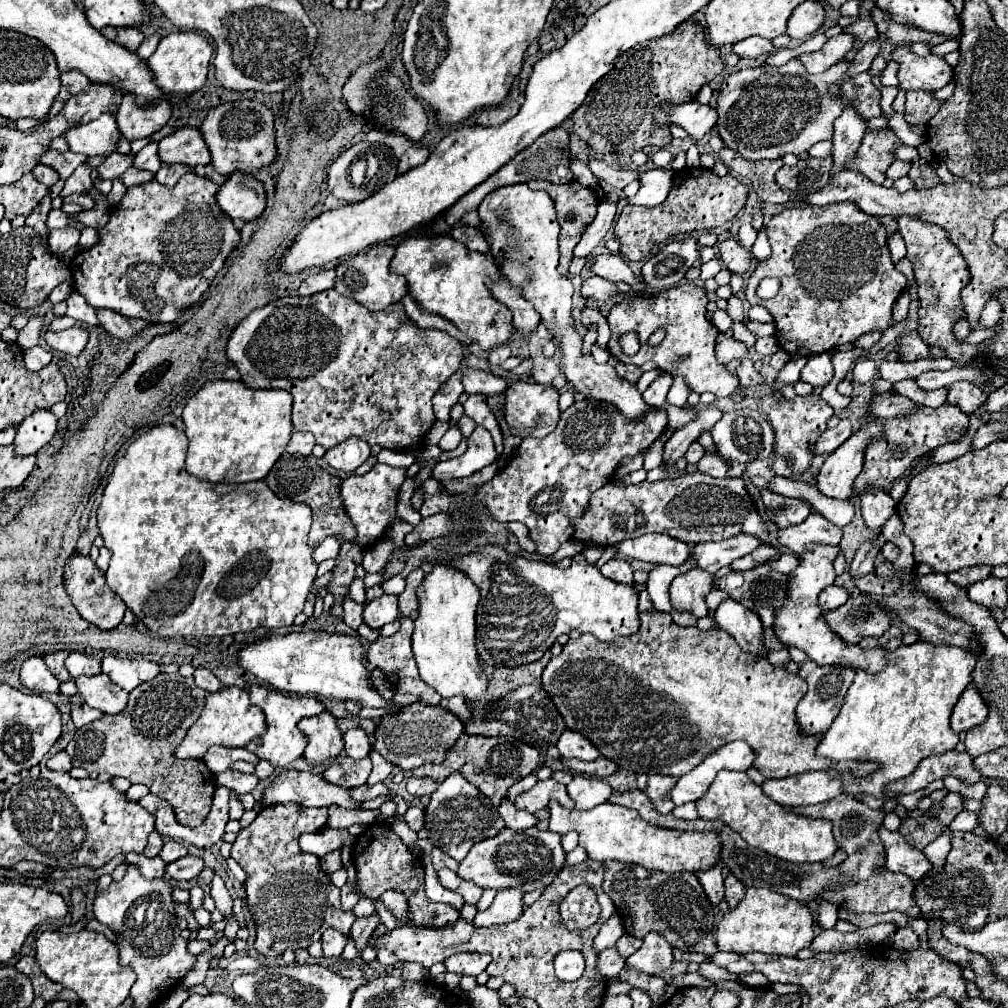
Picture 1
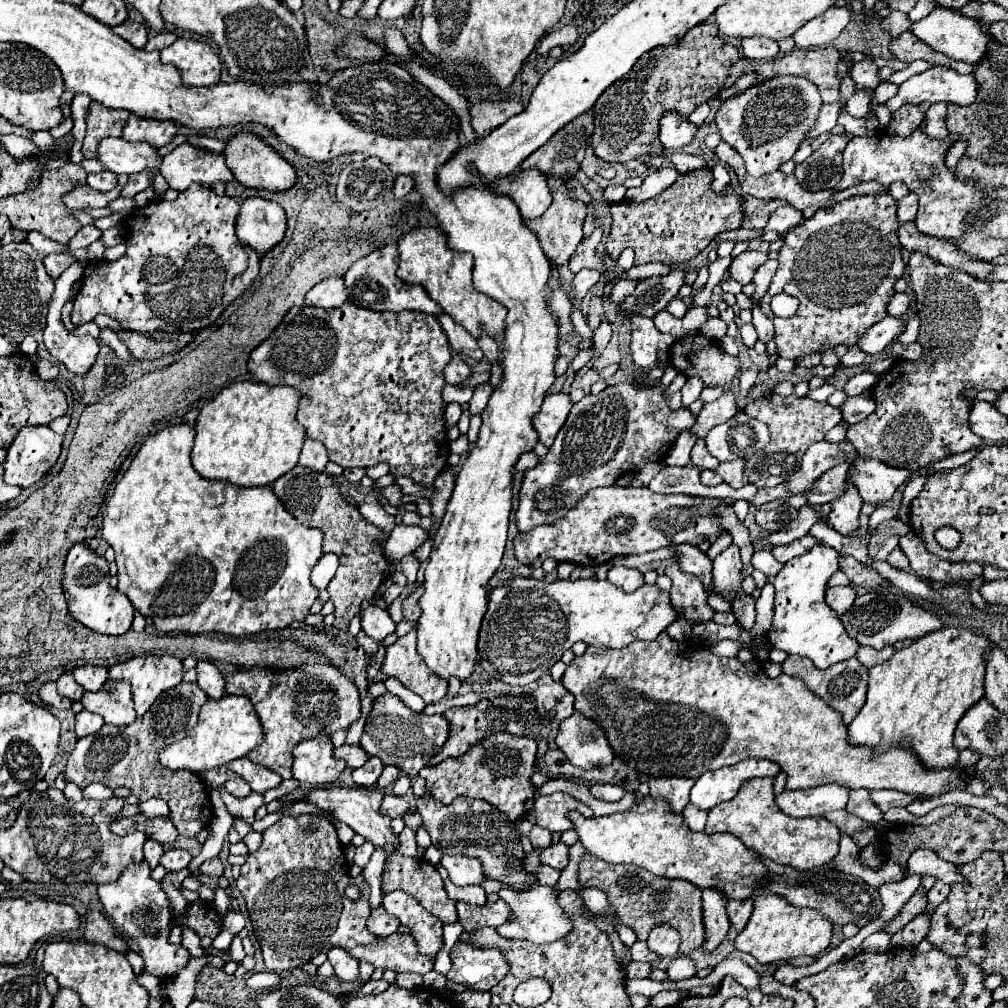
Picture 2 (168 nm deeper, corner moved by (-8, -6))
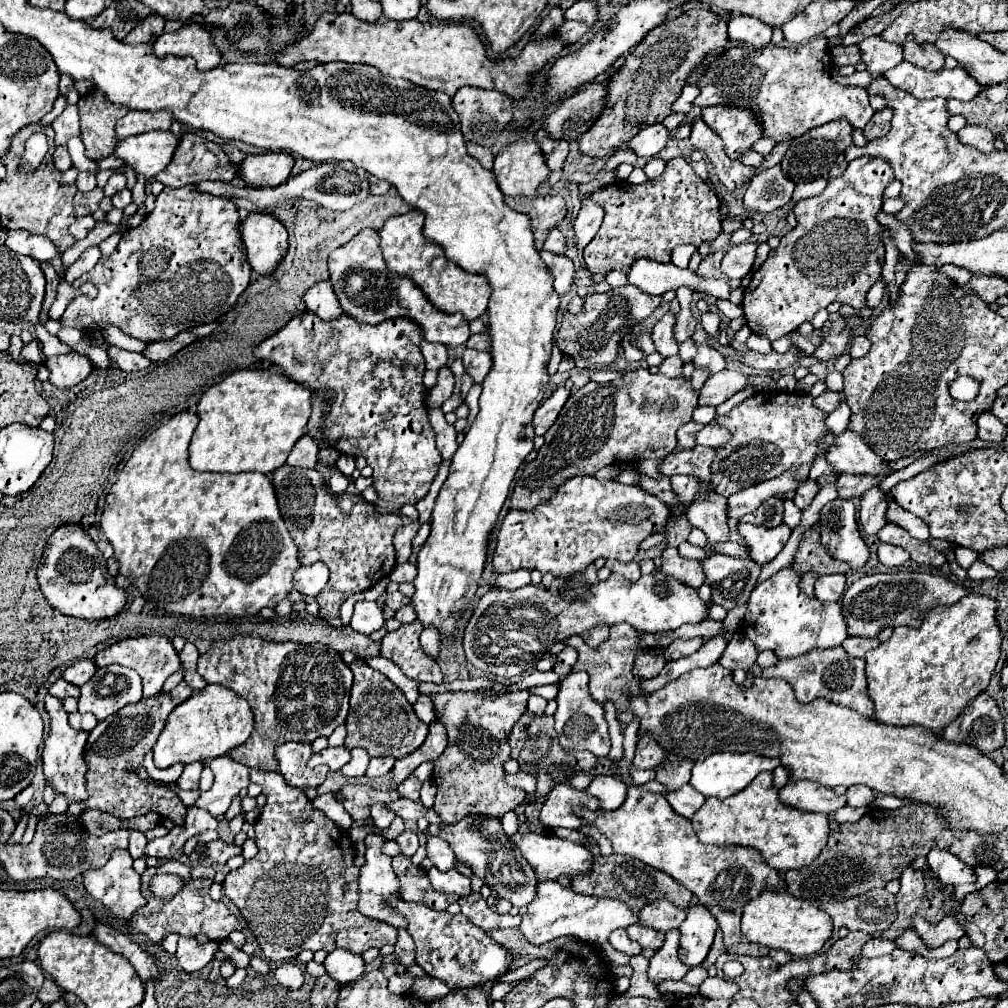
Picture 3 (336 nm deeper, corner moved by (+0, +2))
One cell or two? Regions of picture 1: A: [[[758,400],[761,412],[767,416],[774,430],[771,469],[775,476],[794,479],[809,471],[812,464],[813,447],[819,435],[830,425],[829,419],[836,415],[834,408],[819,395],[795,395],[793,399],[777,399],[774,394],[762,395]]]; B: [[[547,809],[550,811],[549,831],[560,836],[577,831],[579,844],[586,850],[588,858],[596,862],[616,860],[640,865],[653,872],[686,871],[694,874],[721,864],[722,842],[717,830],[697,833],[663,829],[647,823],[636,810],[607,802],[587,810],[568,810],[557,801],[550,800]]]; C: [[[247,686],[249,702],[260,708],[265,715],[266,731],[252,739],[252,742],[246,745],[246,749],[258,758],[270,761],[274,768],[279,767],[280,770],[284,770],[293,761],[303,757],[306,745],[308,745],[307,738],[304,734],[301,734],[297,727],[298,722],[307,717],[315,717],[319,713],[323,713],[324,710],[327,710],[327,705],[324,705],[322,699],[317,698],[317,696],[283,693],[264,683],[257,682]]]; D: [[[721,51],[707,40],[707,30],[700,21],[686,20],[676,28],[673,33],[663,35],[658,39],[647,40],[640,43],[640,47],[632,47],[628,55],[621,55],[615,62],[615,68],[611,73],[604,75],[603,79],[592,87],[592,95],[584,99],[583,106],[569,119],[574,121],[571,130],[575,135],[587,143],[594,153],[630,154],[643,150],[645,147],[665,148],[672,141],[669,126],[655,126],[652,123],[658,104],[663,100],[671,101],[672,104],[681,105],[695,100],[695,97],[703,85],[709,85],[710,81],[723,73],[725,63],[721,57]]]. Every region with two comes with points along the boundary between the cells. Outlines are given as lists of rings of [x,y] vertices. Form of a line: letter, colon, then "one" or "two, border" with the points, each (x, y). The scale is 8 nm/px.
A: one
B: one
C: one
D: one

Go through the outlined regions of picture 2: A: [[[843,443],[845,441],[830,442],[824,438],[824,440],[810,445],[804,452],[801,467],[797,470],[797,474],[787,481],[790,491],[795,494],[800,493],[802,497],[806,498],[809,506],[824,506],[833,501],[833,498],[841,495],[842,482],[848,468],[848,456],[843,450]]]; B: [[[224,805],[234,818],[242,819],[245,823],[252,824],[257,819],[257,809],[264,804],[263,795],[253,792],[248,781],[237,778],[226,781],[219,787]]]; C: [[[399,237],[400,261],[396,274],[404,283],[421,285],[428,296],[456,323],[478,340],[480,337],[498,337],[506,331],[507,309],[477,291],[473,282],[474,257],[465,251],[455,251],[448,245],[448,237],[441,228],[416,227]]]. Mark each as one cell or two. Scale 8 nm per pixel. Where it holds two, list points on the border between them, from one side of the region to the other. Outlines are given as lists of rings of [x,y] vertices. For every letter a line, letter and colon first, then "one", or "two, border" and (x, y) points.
A: two, border (847, 464), (842, 463), (822, 472), (807, 489), (799, 492)
B: two, border (222, 786), (236, 796), (243, 796), (252, 792)
C: one

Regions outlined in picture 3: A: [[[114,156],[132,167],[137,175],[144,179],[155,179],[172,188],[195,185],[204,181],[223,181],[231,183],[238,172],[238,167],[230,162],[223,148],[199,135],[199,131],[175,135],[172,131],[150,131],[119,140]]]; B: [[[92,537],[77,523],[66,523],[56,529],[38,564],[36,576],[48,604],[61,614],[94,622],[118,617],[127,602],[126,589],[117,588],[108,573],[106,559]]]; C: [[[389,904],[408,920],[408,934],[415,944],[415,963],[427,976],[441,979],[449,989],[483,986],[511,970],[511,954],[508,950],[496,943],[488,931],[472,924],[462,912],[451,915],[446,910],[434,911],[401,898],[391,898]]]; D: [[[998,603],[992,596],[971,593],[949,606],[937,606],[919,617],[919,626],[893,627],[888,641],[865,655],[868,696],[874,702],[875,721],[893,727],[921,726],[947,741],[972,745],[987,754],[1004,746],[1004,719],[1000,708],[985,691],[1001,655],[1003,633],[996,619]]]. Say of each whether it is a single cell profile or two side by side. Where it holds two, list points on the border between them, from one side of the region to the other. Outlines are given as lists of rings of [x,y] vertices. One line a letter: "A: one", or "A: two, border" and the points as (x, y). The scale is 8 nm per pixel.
A: two, border (181, 135), (171, 159), (154, 178)
B: one
C: one
D: two, border (984, 690), (959, 711), (941, 731), (941, 734)

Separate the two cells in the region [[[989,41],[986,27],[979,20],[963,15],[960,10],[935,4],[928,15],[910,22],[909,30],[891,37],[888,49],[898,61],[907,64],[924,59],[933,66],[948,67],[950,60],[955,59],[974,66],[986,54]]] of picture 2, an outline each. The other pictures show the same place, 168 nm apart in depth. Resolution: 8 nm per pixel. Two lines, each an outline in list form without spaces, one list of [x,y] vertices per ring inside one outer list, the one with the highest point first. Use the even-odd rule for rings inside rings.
[[[935,4],[930,13],[917,21],[909,24],[909,32],[918,37],[920,41],[935,51],[938,51],[949,57],[950,60],[964,61],[974,66],[980,61],[981,57],[986,54],[990,36],[986,32],[986,27],[979,23],[979,20],[973,17],[967,17],[960,13],[960,10],[943,7],[943,5]]]
[[[909,30],[891,37],[888,49],[898,61],[907,64],[911,64],[918,59],[924,59],[926,62],[932,63],[933,66],[948,67],[950,65],[949,57],[935,51],[924,41],[920,41]]]

